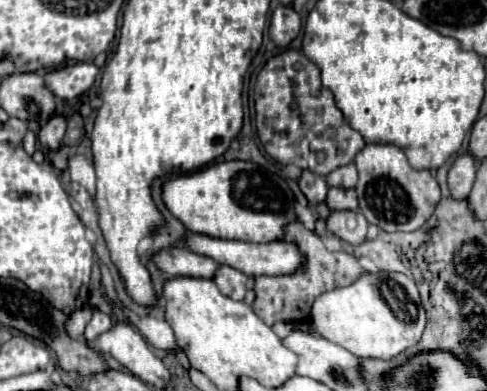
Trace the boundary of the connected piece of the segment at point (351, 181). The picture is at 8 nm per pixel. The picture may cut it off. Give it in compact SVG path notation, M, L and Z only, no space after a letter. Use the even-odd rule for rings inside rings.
M349 163L347 167L335 169L331 175L325 177L329 187L341 187L341 189L351 189L357 185L357 169L355 163Z

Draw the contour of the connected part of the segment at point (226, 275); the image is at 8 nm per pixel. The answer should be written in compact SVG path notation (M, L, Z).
M221 265L219 271L215 273L213 281L217 283L217 287L219 287L219 291L223 295L227 295L227 297L231 297L235 301L243 301L245 291L247 291L247 287L245 287L247 275L245 273L237 271L237 269L229 267L229 265Z

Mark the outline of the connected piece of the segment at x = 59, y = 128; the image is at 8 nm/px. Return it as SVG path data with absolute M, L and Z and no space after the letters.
M55 115L55 119L49 119L41 131L39 131L39 143L47 151L57 151L61 147L61 139L65 135L65 119L61 115Z

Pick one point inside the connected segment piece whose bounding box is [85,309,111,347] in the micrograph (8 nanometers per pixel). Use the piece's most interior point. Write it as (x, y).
(100, 322)

